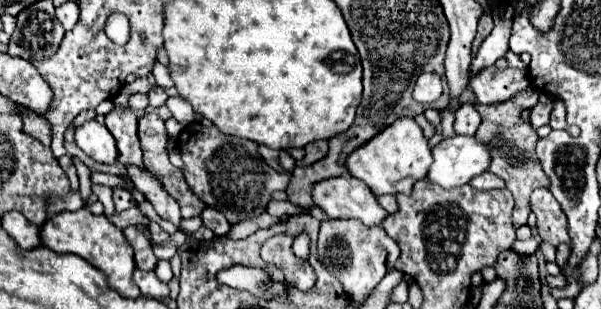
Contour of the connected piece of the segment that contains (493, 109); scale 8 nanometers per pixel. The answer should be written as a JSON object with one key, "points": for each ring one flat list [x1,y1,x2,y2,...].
{"points":[[529,86,523,92,517,92,513,98,497,104,477,104,477,112,481,114,481,126,477,130,477,138,481,142,487,142,491,146,491,166,489,172,497,174,499,178,505,180,507,190,515,198,515,208,513,208,513,226,519,228,525,224,525,218,529,216,529,196,535,188,547,188,547,176,543,174,539,160,535,158,535,142,539,140,537,132,521,120,521,110,527,106,535,106,539,102,539,94,535,86]]}

